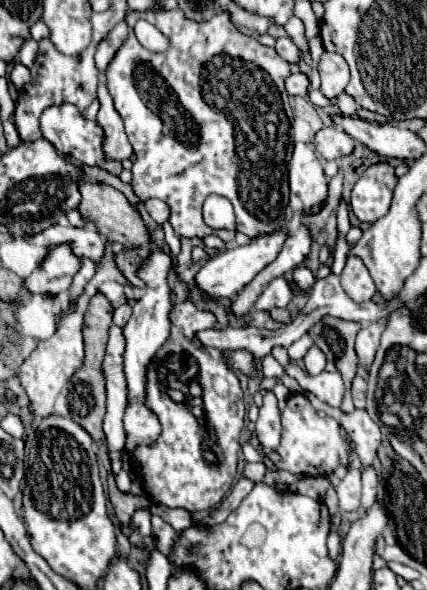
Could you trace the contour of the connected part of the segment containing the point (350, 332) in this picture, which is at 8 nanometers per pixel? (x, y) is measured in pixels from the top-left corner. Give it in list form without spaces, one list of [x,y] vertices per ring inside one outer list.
[[[325,315],[321,321],[317,321],[309,329],[313,343],[321,351],[325,351],[327,359],[333,361],[339,367],[339,373],[343,375],[343,381],[347,385],[347,393],[345,393],[343,403],[341,403],[343,411],[355,409],[351,395],[349,395],[349,385],[351,385],[355,371],[357,371],[357,355],[355,355],[353,345],[355,345],[355,337],[357,337],[359,329],[361,329],[359,323],[331,317],[331,315]]]

